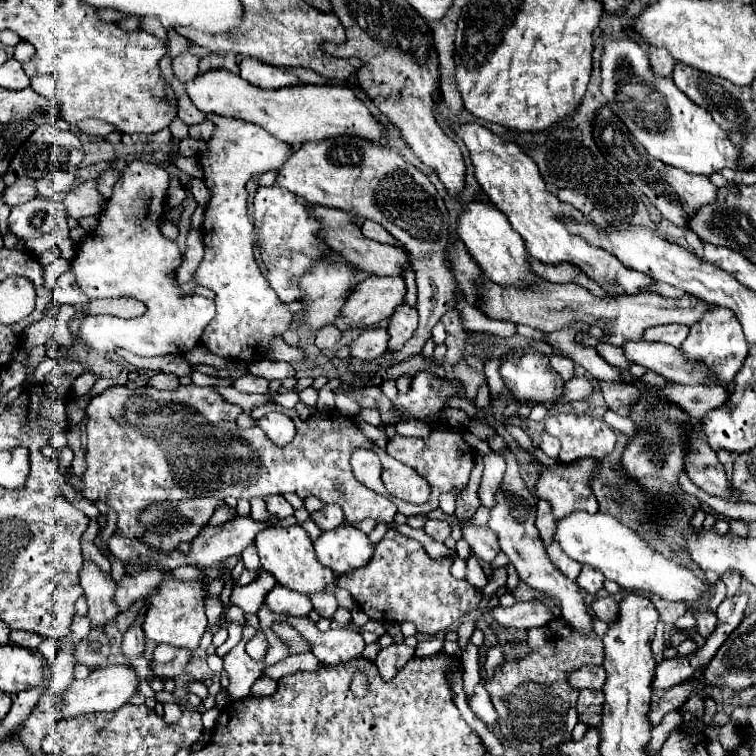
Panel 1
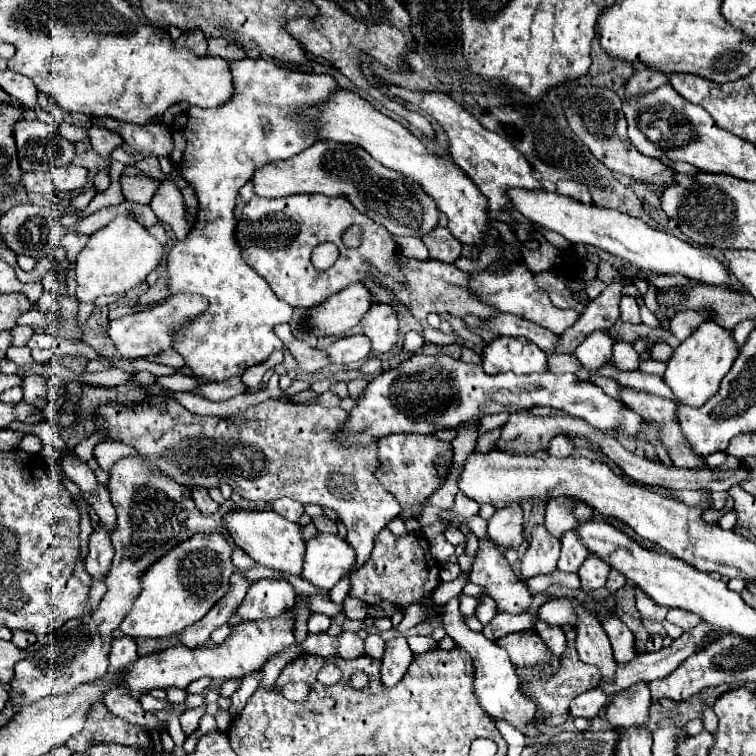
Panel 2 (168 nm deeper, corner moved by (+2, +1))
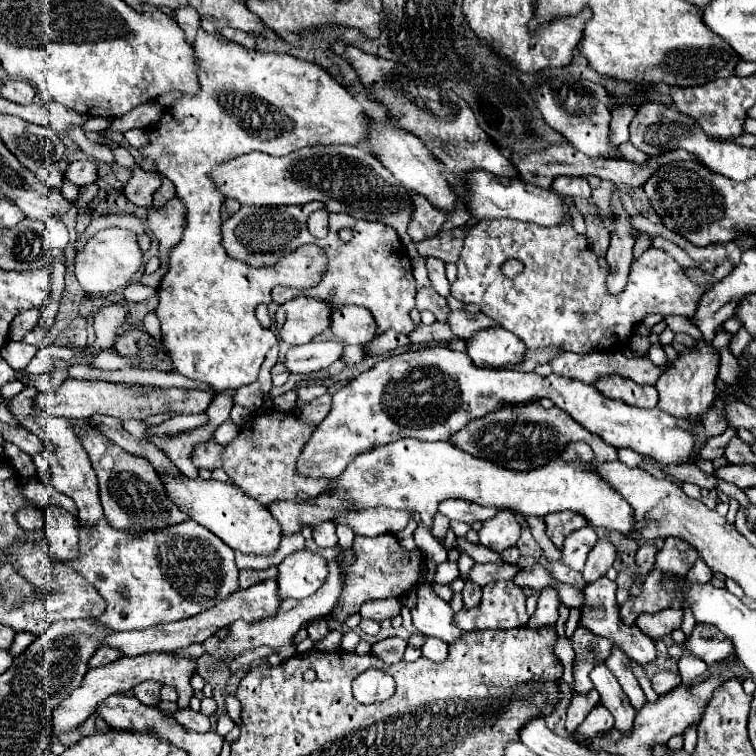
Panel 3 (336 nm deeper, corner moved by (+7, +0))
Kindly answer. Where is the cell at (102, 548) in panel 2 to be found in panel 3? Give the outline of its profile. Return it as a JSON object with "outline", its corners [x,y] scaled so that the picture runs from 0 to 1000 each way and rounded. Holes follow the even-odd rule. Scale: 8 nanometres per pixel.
{"outline":[[[34,512],[26,522],[11,528],[13,536],[16,536],[16,549],[24,552],[29,557],[29,562],[42,570],[46,575],[50,575],[52,581],[60,590],[56,599],[45,602],[42,610],[50,620],[50,631],[69,642],[74,649],[90,655],[101,671],[103,671],[103,687],[111,697],[116,700],[124,700],[124,694],[130,694],[130,689],[138,684],[138,676],[135,676],[135,668],[132,668],[132,657],[130,657],[130,634],[127,634],[127,626],[122,620],[122,612],[111,597],[111,591],[106,589],[106,583],[101,581],[98,570],[95,570],[95,562],[87,552],[71,552],[71,549],[58,549],[58,546],[48,546],[45,538],[42,538],[42,525],[45,525],[48,515],[45,512]]]}

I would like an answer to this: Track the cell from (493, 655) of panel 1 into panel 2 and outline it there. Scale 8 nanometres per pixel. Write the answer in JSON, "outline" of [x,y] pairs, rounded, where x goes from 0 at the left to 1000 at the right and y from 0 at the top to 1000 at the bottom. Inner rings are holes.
{"outline":[[[599,791],[586,802],[583,812],[586,833],[594,844],[602,847],[602,852],[612,860],[618,860],[628,876],[628,915],[634,923],[634,931],[639,931],[639,939],[649,944],[652,950],[668,952],[676,960],[681,960],[689,971],[694,971],[700,979],[708,979],[716,968],[710,963],[710,934],[708,929],[689,913],[689,897],[684,894],[681,881],[671,870],[671,862],[657,854],[652,847],[644,847],[636,836],[623,836],[620,828],[612,823],[607,812],[607,794]]]}

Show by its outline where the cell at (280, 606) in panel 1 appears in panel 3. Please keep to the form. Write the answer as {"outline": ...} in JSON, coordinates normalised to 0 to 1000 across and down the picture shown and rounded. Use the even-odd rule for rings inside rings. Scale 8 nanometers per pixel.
{"outline":[[[360,766],[344,769],[328,779],[312,782],[310,787],[304,787],[302,792],[296,792],[294,798],[288,798],[288,803],[280,803],[278,808],[267,808],[267,813],[257,813],[257,819],[243,819],[241,824],[225,824],[225,827],[214,827],[214,829],[198,829],[198,835],[164,835],[164,837],[148,837],[140,843],[138,853],[161,858],[164,866],[180,869],[188,864],[225,864],[233,861],[238,856],[249,856],[254,851],[267,851],[270,845],[275,845],[278,840],[283,840],[288,832],[307,827],[312,819],[323,819],[328,824],[349,819],[349,816],[360,816],[365,811],[370,800],[368,792],[368,774]]]}

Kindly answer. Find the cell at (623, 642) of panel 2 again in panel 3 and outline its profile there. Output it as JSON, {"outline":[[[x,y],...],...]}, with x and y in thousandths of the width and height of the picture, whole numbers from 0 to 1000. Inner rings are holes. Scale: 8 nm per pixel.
{"outline":[[[810,856],[810,864],[802,872],[802,880],[815,893],[817,903],[823,906],[823,911],[831,919],[839,938],[847,938],[854,930],[854,922],[852,922],[852,917],[849,917],[849,911],[844,906],[844,898],[839,893],[836,882],[833,882],[833,869],[825,861],[817,861],[817,856]]]}

